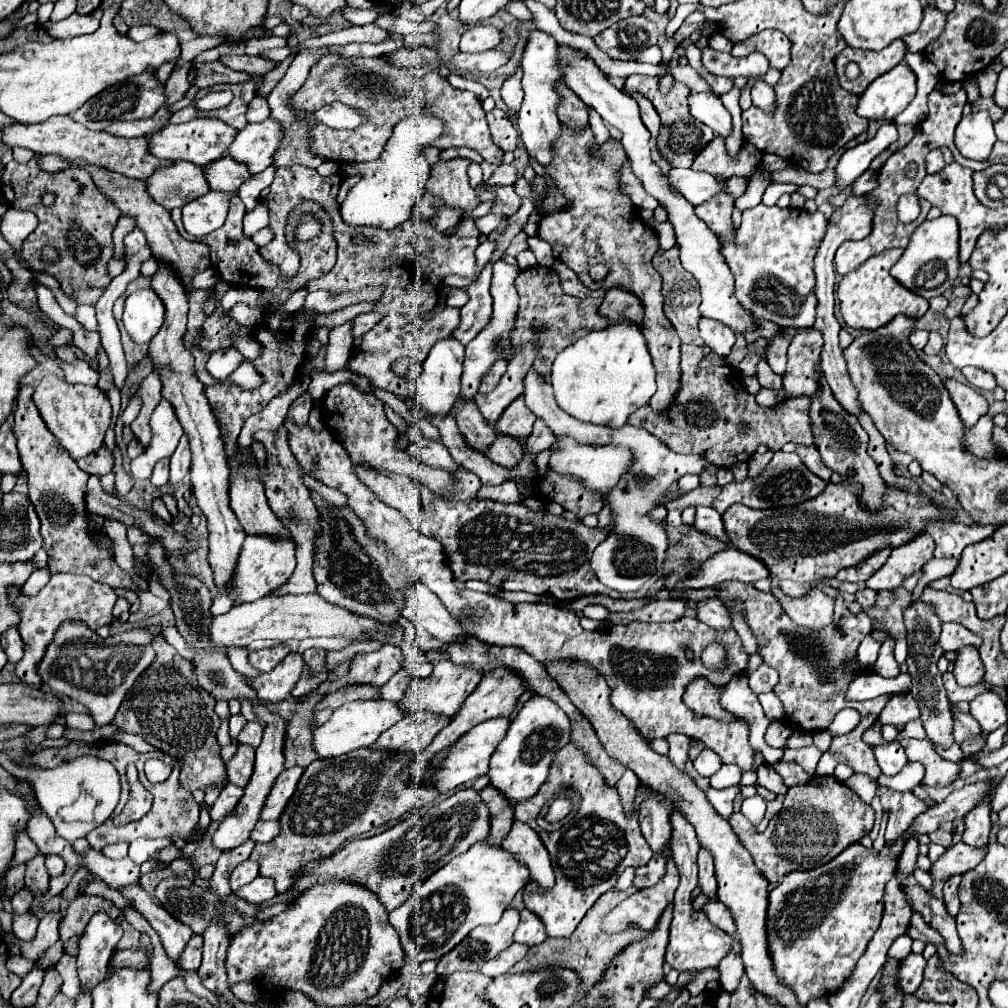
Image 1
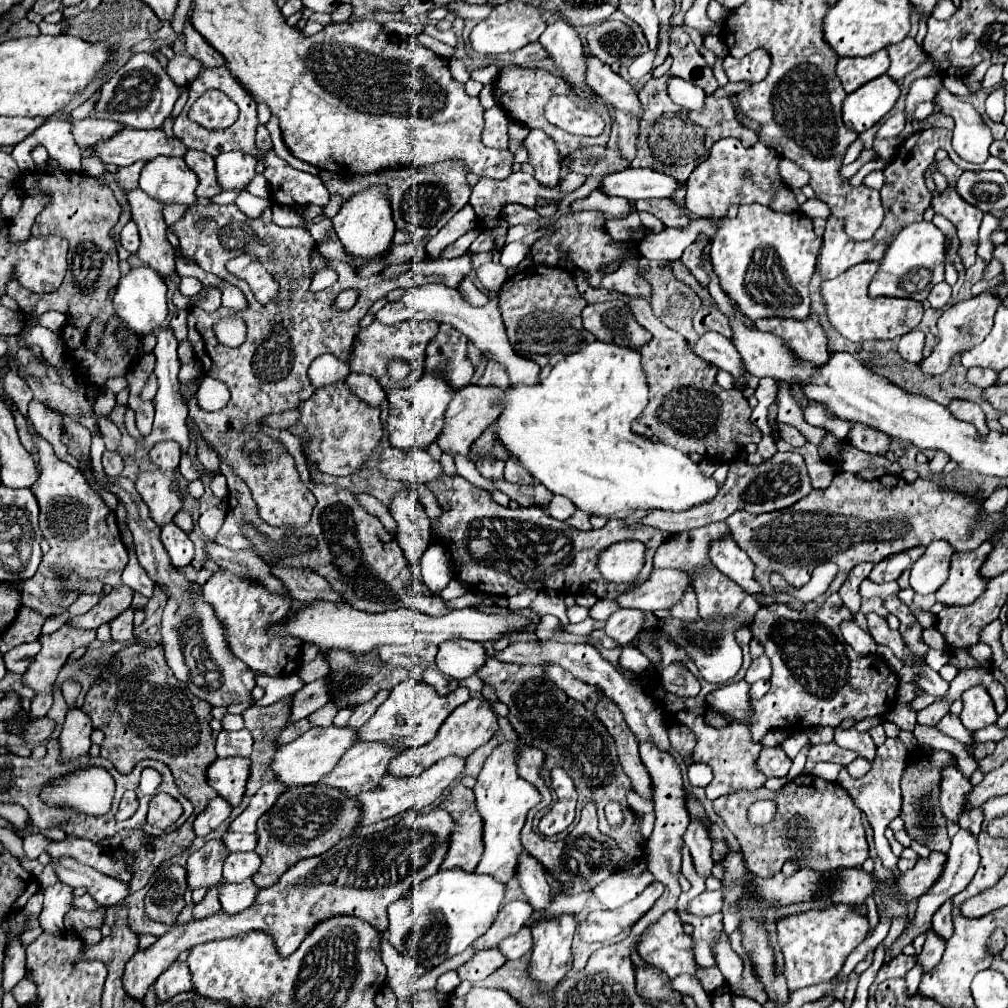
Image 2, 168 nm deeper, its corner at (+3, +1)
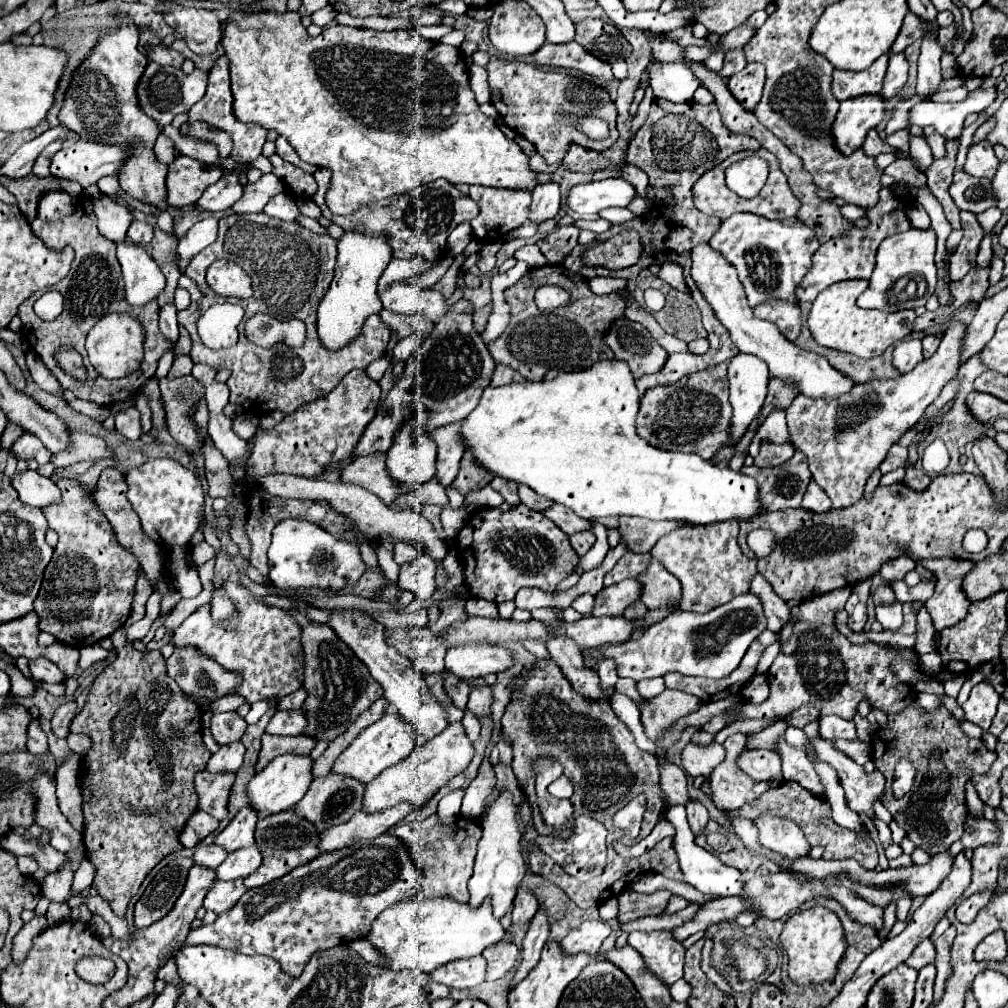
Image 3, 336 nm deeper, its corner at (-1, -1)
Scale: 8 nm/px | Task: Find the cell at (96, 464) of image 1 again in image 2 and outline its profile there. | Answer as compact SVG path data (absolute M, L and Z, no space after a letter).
M104 450L104 472L108 476L120 476L122 472L122 458L118 452L110 452L110 450Z

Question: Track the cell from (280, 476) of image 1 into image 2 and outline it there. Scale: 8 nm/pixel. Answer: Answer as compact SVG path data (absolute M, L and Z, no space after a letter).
M216 476L212 482L210 482L210 490L214 492L214 496L218 500L226 500L226 480L222 476Z

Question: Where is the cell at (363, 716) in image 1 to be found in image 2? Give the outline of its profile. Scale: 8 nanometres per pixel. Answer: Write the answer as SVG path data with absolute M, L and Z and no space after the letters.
M328 726L328 728L308 730L302 736L298 736L294 742L280 746L280 750L276 750L276 754L272 756L270 770L274 772L276 780L286 788L312 786L320 782L322 776L332 772L332 766L336 766L336 762L340 760L340 754L344 754L344 750L348 750L354 742L356 742L356 730L350 730L350 728Z

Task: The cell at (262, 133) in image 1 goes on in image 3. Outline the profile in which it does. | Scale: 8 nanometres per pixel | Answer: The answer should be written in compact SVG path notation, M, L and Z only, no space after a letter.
M230 170L226 176L222 176L216 184L212 184L202 198L196 202L200 210L210 212L222 212L234 206L242 196L242 184L240 184L240 170Z

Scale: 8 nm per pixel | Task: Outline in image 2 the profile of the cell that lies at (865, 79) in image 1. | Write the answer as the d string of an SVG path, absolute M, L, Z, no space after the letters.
M880 50L868 58L840 58L836 66L836 76L840 78L846 94L858 90L866 82L886 74L888 52Z

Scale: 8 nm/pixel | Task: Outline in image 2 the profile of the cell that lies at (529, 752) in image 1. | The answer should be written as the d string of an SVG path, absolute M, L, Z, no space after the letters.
M516 738L512 742L504 742L502 746L498 746L492 752L492 756L486 760L486 764L476 780L476 786L472 788L476 794L476 810L484 824L484 852L482 852L480 864L476 866L474 872L488 874L502 884L508 884L508 880L514 878L514 874L516 874L518 858L522 854L520 830L524 826L528 810L532 806L536 806L540 800L540 792L532 784L518 778L518 774L516 774L516 766L514 766L516 752L514 750L518 744L522 744L522 742Z

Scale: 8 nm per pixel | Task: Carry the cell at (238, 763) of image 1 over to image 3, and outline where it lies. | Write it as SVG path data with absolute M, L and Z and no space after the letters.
M198 772L196 774L196 794L198 794L198 808L224 820L228 816L228 792L232 788L232 780L236 780L236 772Z

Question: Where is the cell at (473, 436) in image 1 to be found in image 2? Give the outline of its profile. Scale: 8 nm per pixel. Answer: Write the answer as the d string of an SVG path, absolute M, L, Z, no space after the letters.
M482 458L476 462L478 472L488 480L504 480L504 462L492 462L492 458Z

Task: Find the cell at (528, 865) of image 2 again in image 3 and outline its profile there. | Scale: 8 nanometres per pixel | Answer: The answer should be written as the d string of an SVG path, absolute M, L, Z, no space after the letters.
M538 908L536 916L532 918L526 938L522 942L522 962L516 970L516 976L512 980L510 986L518 984L522 978L526 978L526 974L532 970L532 964L536 964L540 960L540 952L546 944L550 936L550 924L548 924L548 916L546 916L546 908Z

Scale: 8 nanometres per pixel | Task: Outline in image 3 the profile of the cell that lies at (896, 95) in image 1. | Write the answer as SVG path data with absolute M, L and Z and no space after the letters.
M880 94L856 96L840 102L836 122L832 126L832 136L842 154L850 154L860 148L866 134L876 128L886 114L888 100Z

